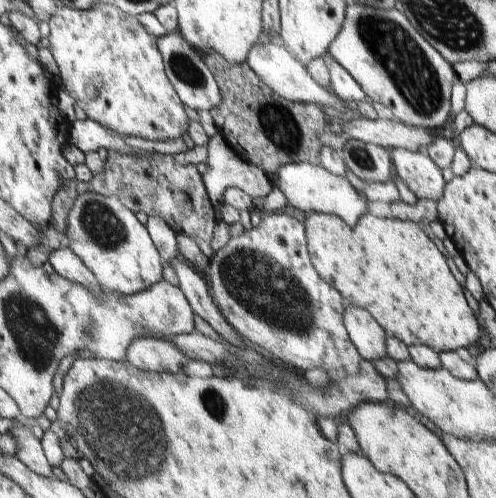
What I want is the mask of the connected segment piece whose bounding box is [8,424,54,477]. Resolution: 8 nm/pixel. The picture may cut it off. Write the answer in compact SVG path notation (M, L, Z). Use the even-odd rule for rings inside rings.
M13 424L8 434L18 441L16 456L23 463L45 477L54 477L51 472L52 465L43 454L41 440L33 434L32 430L21 426L21 424Z

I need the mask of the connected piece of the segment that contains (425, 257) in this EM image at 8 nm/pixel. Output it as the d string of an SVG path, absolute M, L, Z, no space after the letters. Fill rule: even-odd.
M321 212L308 214L305 224L313 266L320 276L340 291L347 304L367 310L379 322L387 337L394 337L407 346L426 345L437 354L468 348L477 340L477 322L463 300L459 284L449 272L443 254L417 224L393 218L377 218L368 212L355 227L335 214Z

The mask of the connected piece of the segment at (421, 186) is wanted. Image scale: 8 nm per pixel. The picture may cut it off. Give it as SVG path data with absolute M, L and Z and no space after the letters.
M396 147L391 151L391 162L393 173L408 186L417 199L439 201L444 191L444 181L440 168L429 159L424 151L411 151L405 148Z

